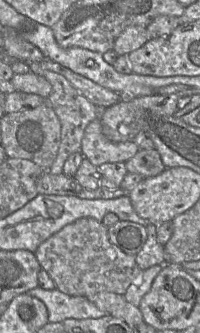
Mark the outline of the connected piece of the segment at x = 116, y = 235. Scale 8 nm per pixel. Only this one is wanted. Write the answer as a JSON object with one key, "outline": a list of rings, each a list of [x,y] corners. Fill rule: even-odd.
{"outline":[[[119,220],[108,227],[110,241],[127,254],[136,256],[147,240],[146,226]]]}

